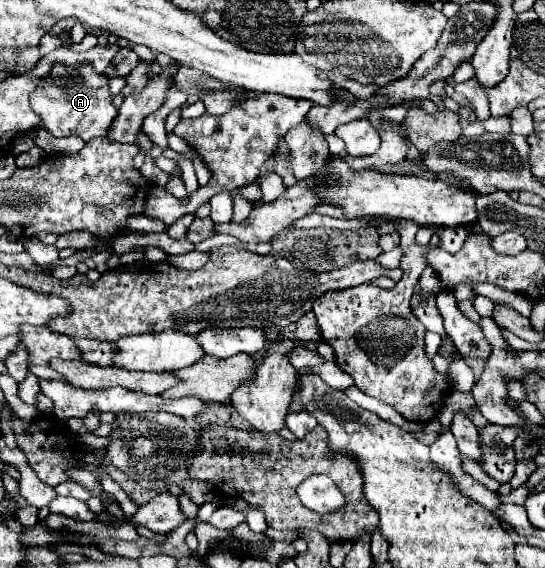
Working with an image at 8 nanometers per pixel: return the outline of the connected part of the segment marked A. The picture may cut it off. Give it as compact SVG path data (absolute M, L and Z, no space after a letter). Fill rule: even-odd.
M55 64L51 78L43 80L31 96L31 108L41 116L43 126L53 136L79 136L85 142L97 136L105 136L117 110L111 104L107 76L97 74L89 64L81 68L65 68Z

